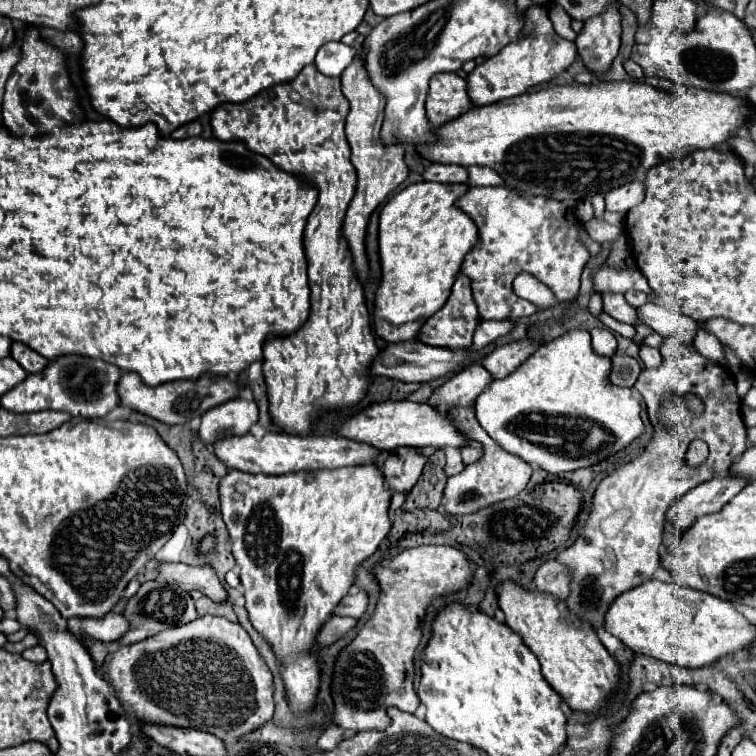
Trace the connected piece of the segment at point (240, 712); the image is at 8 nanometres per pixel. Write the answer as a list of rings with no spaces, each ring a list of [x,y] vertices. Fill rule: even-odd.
[[[200,616],[194,622],[168,628],[148,640],[120,646],[118,652],[108,656],[104,676],[114,686],[116,698],[128,712],[134,726],[148,720],[154,724],[172,724],[212,732],[220,740],[226,736],[238,740],[240,736],[260,728],[260,724],[270,720],[274,714],[272,672],[252,644],[248,632],[240,624],[232,624],[220,616]]]

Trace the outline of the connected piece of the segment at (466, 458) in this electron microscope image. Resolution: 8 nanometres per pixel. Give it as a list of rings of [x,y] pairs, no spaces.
[[[464,444],[464,446],[460,448],[460,454],[462,454],[462,462],[464,462],[464,464],[472,464],[472,462],[480,460],[480,456],[482,456],[480,448],[474,446],[474,444]]]

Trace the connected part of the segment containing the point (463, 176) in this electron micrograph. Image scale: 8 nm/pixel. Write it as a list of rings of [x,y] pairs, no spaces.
[[[426,164],[422,178],[440,184],[468,184],[466,168],[456,164]]]

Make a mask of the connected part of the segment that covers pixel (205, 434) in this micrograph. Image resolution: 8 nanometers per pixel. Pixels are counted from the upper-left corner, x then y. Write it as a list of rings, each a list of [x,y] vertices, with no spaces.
[[[230,400],[220,406],[210,408],[200,422],[200,438],[206,444],[214,444],[216,440],[228,434],[246,434],[252,424],[258,420],[258,406],[254,400]]]

